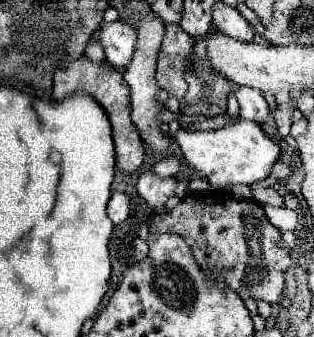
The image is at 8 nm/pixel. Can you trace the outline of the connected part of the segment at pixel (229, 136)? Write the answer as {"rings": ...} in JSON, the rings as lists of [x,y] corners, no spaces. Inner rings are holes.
{"rings":[[[246,119],[226,123],[222,129],[216,131],[190,133],[180,129],[176,133],[176,141],[186,163],[216,187],[226,187],[232,183],[252,185],[256,181],[262,181],[270,177],[274,163],[280,159],[280,147],[260,129],[258,123]]]}

